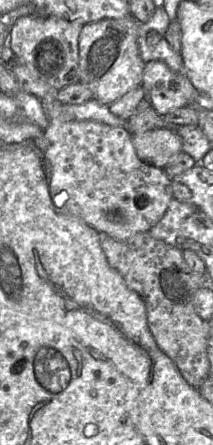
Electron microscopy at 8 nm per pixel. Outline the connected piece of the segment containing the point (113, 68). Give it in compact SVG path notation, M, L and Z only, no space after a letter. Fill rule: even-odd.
M132 16L107 18L83 26L79 35L79 83L93 91L93 99L111 105L127 92L140 86L146 63L138 47L140 23Z

